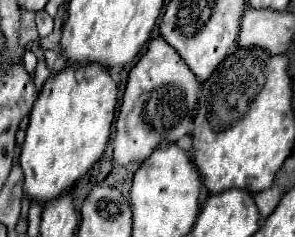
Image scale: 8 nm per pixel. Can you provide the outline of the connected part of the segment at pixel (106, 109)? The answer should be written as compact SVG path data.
M71 64L45 80L29 114L25 148L19 164L25 174L23 192L47 202L71 188L105 152L117 108L117 82L101 64Z

